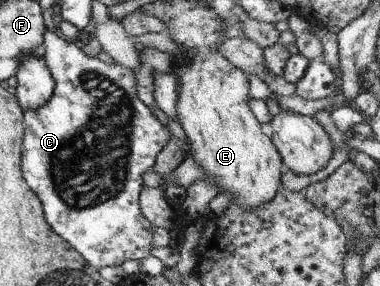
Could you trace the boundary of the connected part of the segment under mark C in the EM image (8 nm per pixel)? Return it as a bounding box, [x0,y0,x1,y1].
[21,29,172,269]

